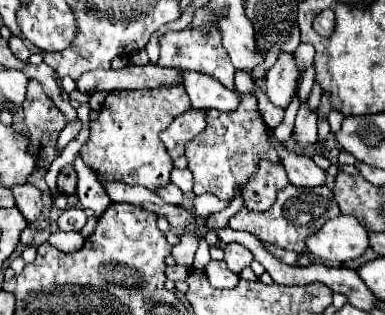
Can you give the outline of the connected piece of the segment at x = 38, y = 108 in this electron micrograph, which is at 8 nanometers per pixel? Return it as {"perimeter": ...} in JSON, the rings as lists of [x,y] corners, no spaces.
{"perimeter":[[[38,80],[28,82],[28,94],[24,102],[24,122],[30,136],[30,152],[46,162],[56,160],[60,154],[56,148],[58,134],[66,126],[66,116],[46,96]]]}

